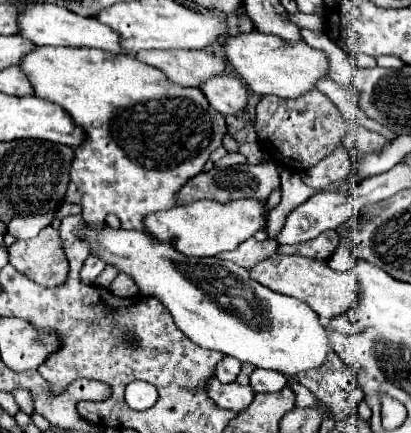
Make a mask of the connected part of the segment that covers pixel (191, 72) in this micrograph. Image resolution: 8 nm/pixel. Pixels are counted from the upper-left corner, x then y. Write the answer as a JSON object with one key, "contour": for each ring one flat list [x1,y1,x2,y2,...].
{"contour":[[140,50,136,58,162,70,174,84,200,86,212,76,220,76,226,60,204,50]]}

